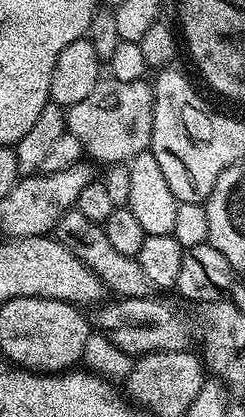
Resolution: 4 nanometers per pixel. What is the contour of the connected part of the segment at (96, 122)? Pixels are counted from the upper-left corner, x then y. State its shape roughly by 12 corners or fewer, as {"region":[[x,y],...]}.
{"region":[[107,77],[66,108],[67,131],[102,165],[151,146],[146,78]]}

